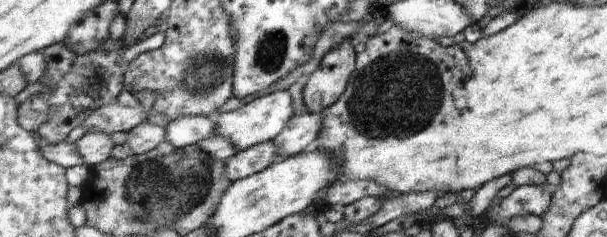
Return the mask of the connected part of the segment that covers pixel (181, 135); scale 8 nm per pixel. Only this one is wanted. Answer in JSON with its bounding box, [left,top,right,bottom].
[165,115,215,148]

